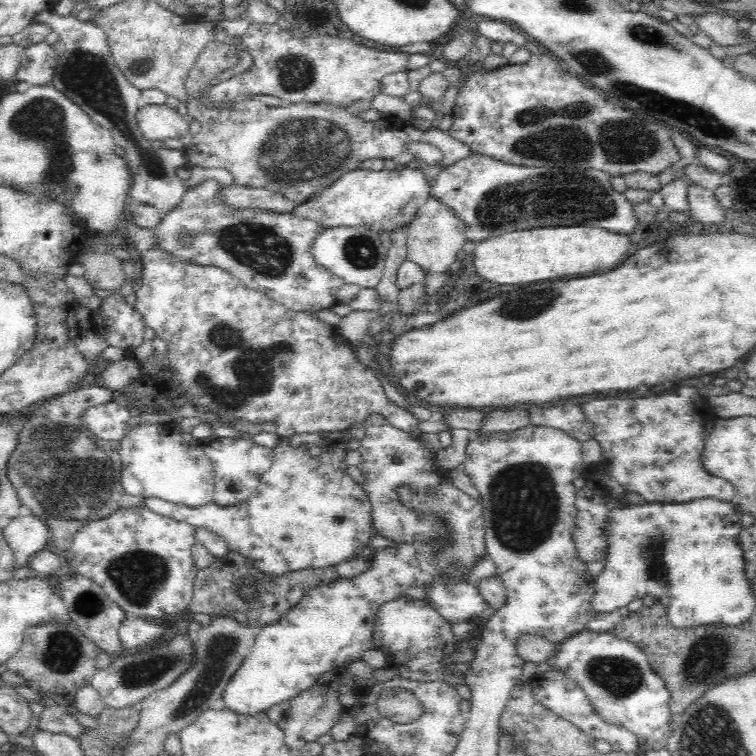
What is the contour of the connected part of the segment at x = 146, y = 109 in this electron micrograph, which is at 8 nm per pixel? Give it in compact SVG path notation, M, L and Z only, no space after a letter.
M165 104L143 106L136 116L137 126L147 141L182 139L189 131L189 123Z

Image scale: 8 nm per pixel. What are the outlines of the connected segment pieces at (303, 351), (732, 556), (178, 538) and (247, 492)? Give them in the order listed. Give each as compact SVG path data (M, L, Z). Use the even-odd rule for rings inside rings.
M129 211L123 222L123 234L127 241L134 244L136 252L140 254L140 262L142 262L140 288L134 292L136 293L136 300L132 304L133 309L142 317L145 326L148 326L148 329L155 333L155 337L166 344L167 366L171 370L172 380L179 388L180 398L184 399L184 403L194 408L196 412L222 414L222 416L230 416L230 418L235 418L236 420L250 422L250 424L273 422L277 426L276 433L281 438L294 438L298 434L318 434L349 429L352 426L361 425L368 413L380 413L398 429L405 430L411 434L418 433L420 421L412 413L394 406L394 404L390 403L390 400L386 399L380 379L378 379L374 370L361 362L356 362L349 342L338 333L337 328L319 320L317 314L288 310L280 303L271 300L266 294L246 287L238 278L232 277L226 270L221 270L216 266L202 266L192 262L184 262L182 258L176 258L174 254L166 253L162 247L158 246L154 231L138 228L131 221Z
M697 498L685 503L620 503L606 515L606 555L602 570L594 577L592 610L610 614L646 596L654 598L667 612L670 624L679 629L696 626L738 626L754 610L754 597L745 575L740 532L745 512L736 502Z
M145 505L115 510L104 518L87 522L74 533L66 560L75 574L89 578L118 603L126 614L135 618L158 618L164 614L186 611L193 593L194 577L198 570L192 560L192 548L197 544L195 528L185 522L164 518Z
M217 437L201 443L213 470L212 502L220 506L237 505L257 491L262 475L274 462L274 449L254 443L251 438Z

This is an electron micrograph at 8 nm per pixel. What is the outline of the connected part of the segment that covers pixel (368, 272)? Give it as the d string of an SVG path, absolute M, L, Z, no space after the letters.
M338 226L323 230L312 246L314 257L324 269L327 269L343 284L375 289L380 283L385 266L387 250L380 245L380 237L364 226L349 228Z

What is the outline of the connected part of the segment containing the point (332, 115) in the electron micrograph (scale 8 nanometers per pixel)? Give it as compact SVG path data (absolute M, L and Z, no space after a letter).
M209 42L189 72L185 83L190 93L187 113L201 126L190 145L184 149L184 165L190 169L228 170L234 185L281 194L296 207L308 202L321 190L330 188L343 174L360 169L367 160L393 160L398 169L414 164L414 158L403 152L403 146L410 141L428 142L444 152L440 166L415 163L422 168L430 187L444 168L471 154L466 144L454 140L447 131L436 128L422 131L407 121L389 116L366 122L353 109L309 102L268 107L254 99L238 100L234 104L223 105L223 108L206 108L197 103L194 96L200 88L206 86L209 78L234 66L236 59L235 46Z

